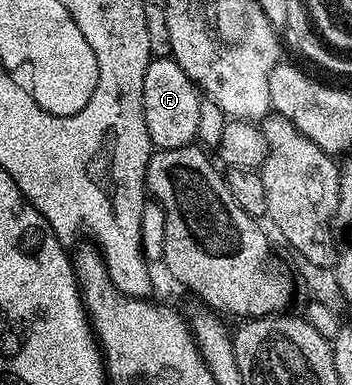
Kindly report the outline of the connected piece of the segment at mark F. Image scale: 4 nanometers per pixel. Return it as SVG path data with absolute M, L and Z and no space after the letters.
M173 57L151 58L148 69L144 73L144 121L148 125L148 137L151 144L157 150L167 151L177 147L188 147L197 140L201 103L198 88L194 86L188 73L184 73L184 69L180 69L180 65Z

